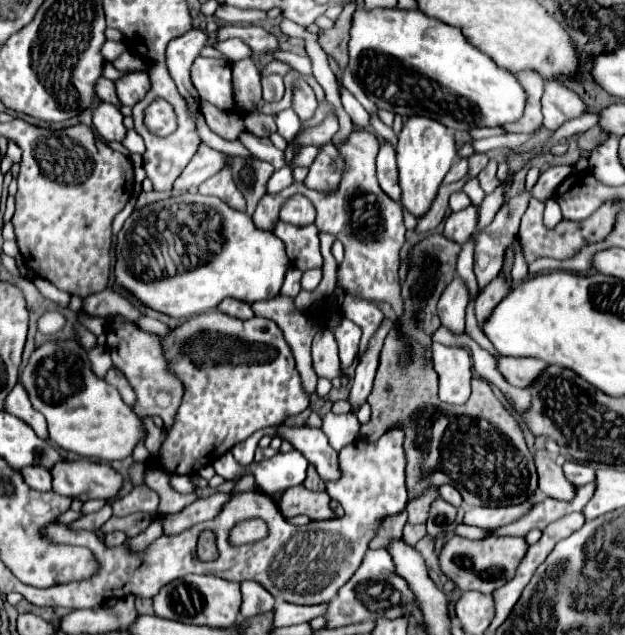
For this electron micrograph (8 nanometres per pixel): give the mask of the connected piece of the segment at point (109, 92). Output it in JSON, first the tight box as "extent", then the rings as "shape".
{"extent":[96,77,122,107],"shape":[[[102,77],[100,81],[98,81],[98,85],[96,85],[96,95],[102,99],[102,101],[106,101],[106,103],[112,103],[114,107],[122,107],[120,105],[120,101],[118,101],[118,95],[116,95],[116,87],[114,87],[114,81],[110,81],[110,79],[106,79],[106,77]]]}

